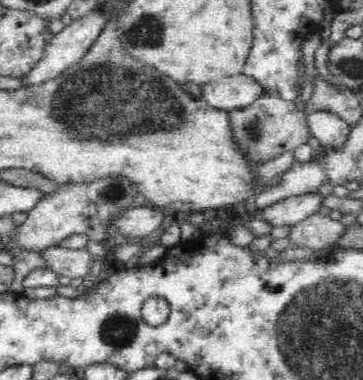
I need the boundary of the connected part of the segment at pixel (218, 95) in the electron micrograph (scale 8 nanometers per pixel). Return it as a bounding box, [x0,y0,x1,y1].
[201,74,265,111]

